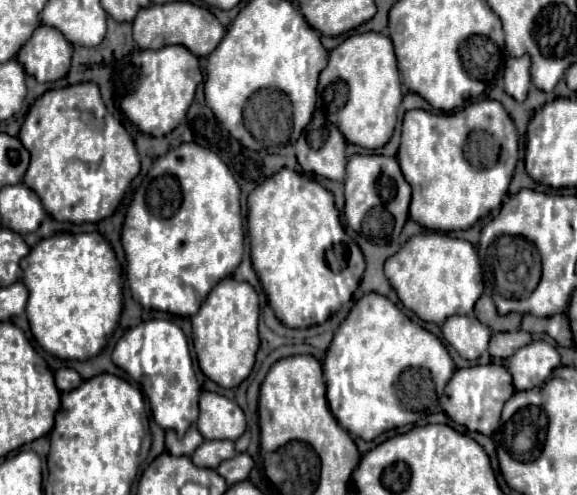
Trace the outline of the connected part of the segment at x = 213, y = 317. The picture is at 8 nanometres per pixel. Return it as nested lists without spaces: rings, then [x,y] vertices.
[[[233,277],[223,279],[213,287],[207,301],[191,317],[193,323],[193,349],[197,351],[197,361],[201,371],[221,387],[237,387],[255,364],[260,346],[259,298],[255,289],[245,281],[235,281]]]

